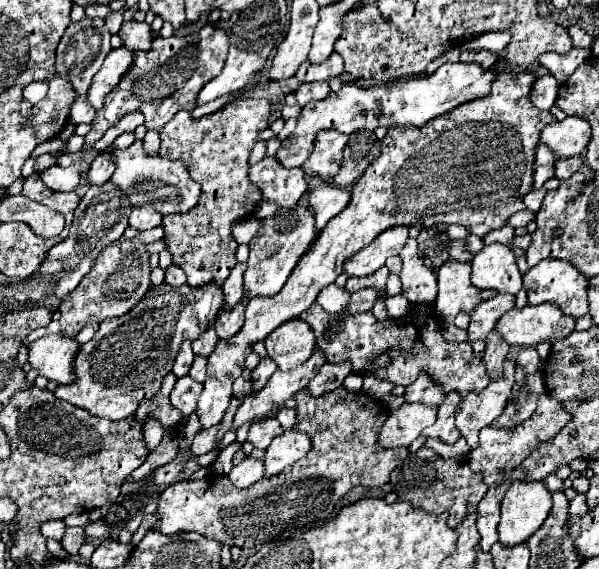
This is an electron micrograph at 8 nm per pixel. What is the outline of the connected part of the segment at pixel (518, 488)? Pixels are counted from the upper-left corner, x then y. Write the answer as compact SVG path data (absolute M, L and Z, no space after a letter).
M511 482L501 500L501 522L497 526L499 542L515 546L525 542L547 518L551 510L551 492L543 482Z

